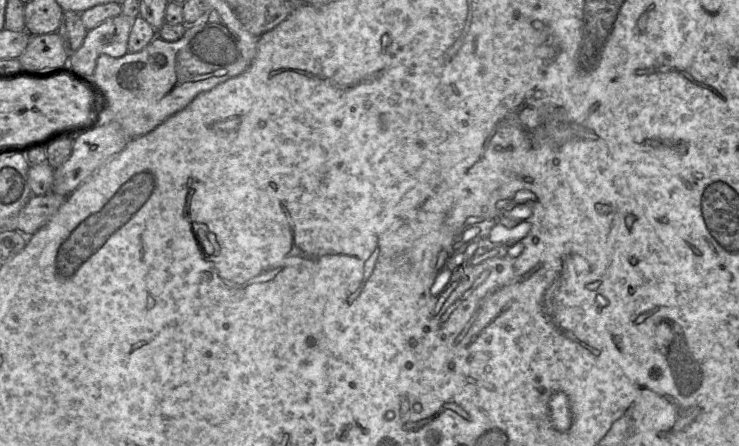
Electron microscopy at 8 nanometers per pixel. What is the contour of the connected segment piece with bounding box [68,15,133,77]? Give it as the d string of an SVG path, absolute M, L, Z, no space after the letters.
M119 15L89 30L80 48L71 55L68 64L76 71L91 77L101 55L114 58L124 56L128 53L132 20Z

